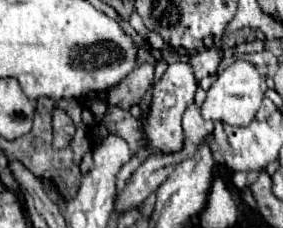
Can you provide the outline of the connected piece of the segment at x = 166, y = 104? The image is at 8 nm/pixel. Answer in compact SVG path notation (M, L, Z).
M186 61L170 63L162 79L152 89L152 101L148 113L144 117L144 133L152 149L162 153L178 153L184 147L184 131L182 131L182 113L186 106L194 103L194 95L198 83L194 79L194 69Z

